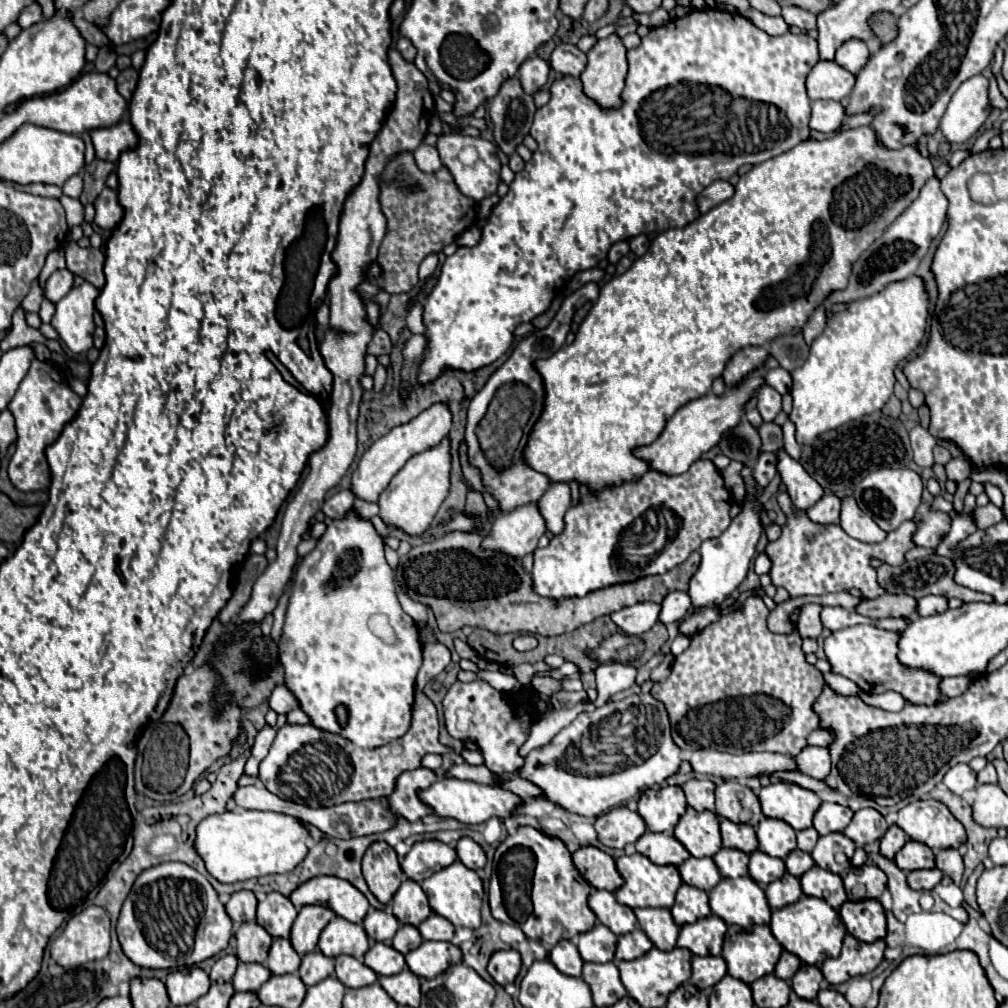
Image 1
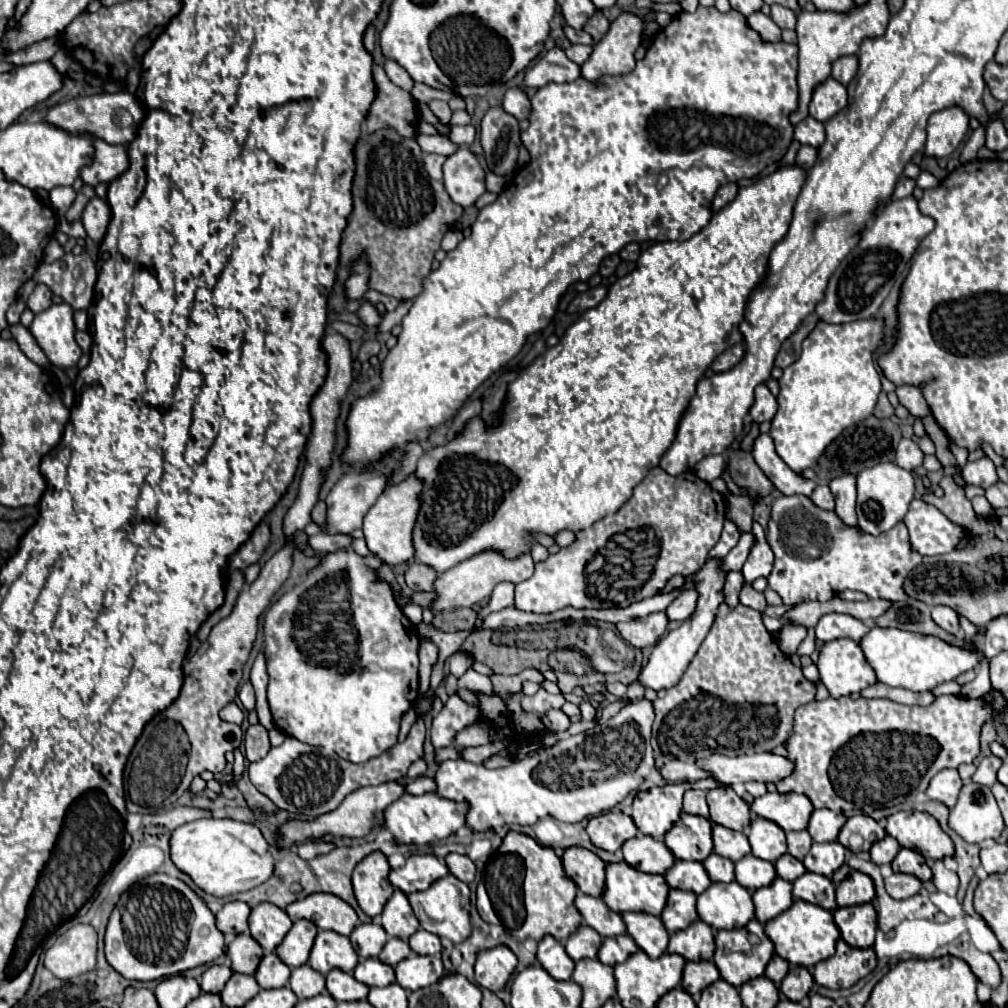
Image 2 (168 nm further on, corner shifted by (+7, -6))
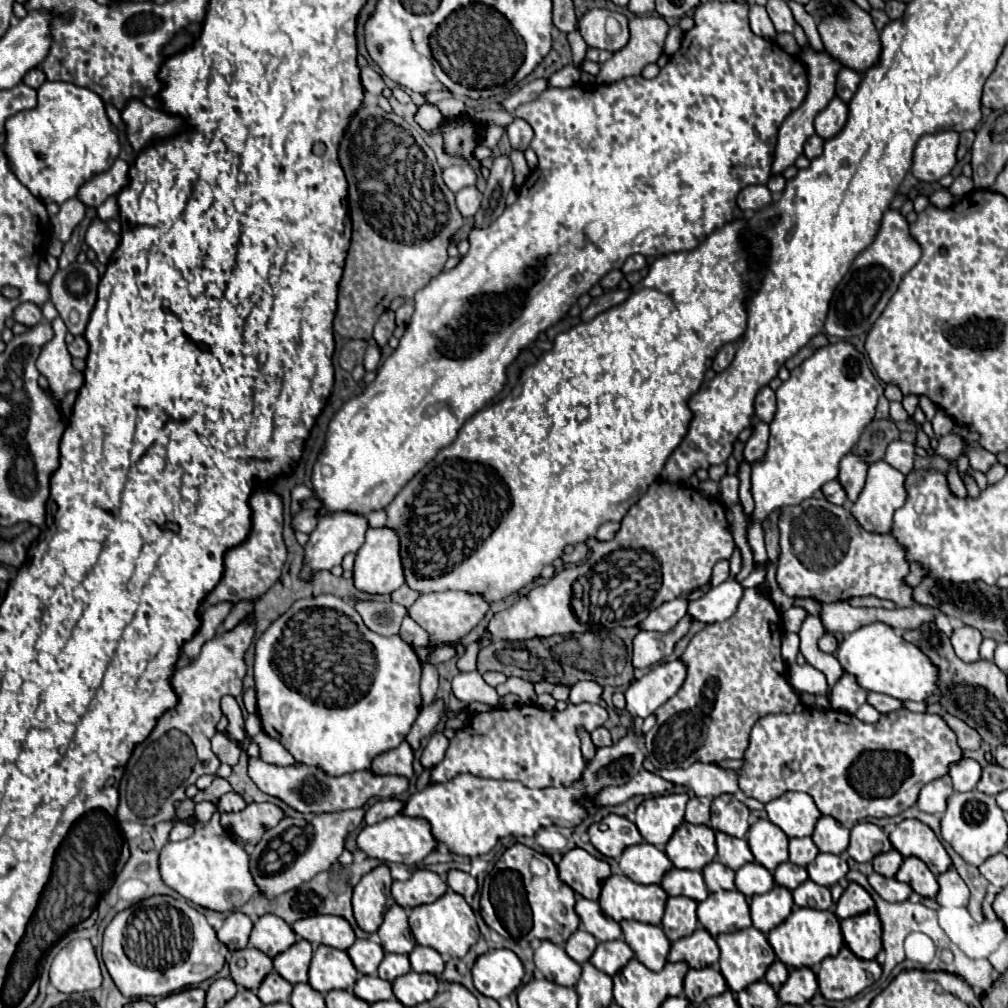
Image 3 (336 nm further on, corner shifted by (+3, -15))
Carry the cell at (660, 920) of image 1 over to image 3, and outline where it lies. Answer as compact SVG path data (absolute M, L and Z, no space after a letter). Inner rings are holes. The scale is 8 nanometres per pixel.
M620 921L626 943L632 947L636 959L652 971L660 971L668 961L670 941L662 927L640 923L640 921Z

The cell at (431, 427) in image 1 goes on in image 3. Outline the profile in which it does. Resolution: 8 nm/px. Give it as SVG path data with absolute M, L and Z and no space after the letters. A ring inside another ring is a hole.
M334 513L334 515L320 515L316 529L308 535L308 543L304 545L304 563L300 571L300 579L306 583L314 581L314 575L320 571L330 571L334 565L342 563L346 553L356 553L364 543L364 533L368 529L366 517L352 515L352 513Z

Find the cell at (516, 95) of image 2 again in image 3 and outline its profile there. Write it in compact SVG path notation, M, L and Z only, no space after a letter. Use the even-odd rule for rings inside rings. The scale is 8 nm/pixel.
M514 119L514 123L508 125L506 131L508 131L508 137L510 137L512 149L526 151L530 147L530 141L532 141L534 133L532 133L532 127L524 119Z

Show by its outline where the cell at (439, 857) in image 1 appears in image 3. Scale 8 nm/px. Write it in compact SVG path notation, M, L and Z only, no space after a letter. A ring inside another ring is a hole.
M418 869L408 881L394 881L392 883L392 899L404 907L412 909L424 903L434 903L448 891L448 885L432 871Z

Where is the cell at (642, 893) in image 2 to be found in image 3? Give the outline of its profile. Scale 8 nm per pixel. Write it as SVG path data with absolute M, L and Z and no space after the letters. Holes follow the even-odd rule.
M618 873L604 881L598 903L614 921L636 919L642 923L660 925L666 899L668 895L660 885L640 885Z

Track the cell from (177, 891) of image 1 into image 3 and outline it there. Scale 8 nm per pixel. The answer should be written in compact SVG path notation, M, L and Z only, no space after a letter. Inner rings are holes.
M150 897L120 911L104 931L104 965L126 997L166 997L214 977L226 963L228 949L218 941L206 917L182 897Z

